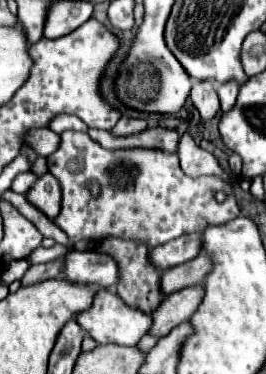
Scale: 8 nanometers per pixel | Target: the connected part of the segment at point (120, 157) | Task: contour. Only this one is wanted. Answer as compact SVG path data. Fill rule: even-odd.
M65 131L61 133L59 149L47 157L49 173L55 175L61 183L63 203L61 213L55 223L67 233L71 245L81 239L101 241L107 237L121 237L128 240L145 241L151 249L181 237L185 233L199 231L203 233L211 225L225 225L227 221L239 217L239 207L235 197L231 195L231 187L223 185L223 181L215 177L187 177L181 167L177 155L163 153L163 151L149 151L149 149L125 149L125 151L107 151L97 141L93 141L87 133ZM87 181L97 181L101 185L101 193L97 199L87 197ZM217 191L229 191L229 199L219 203L215 199Z

